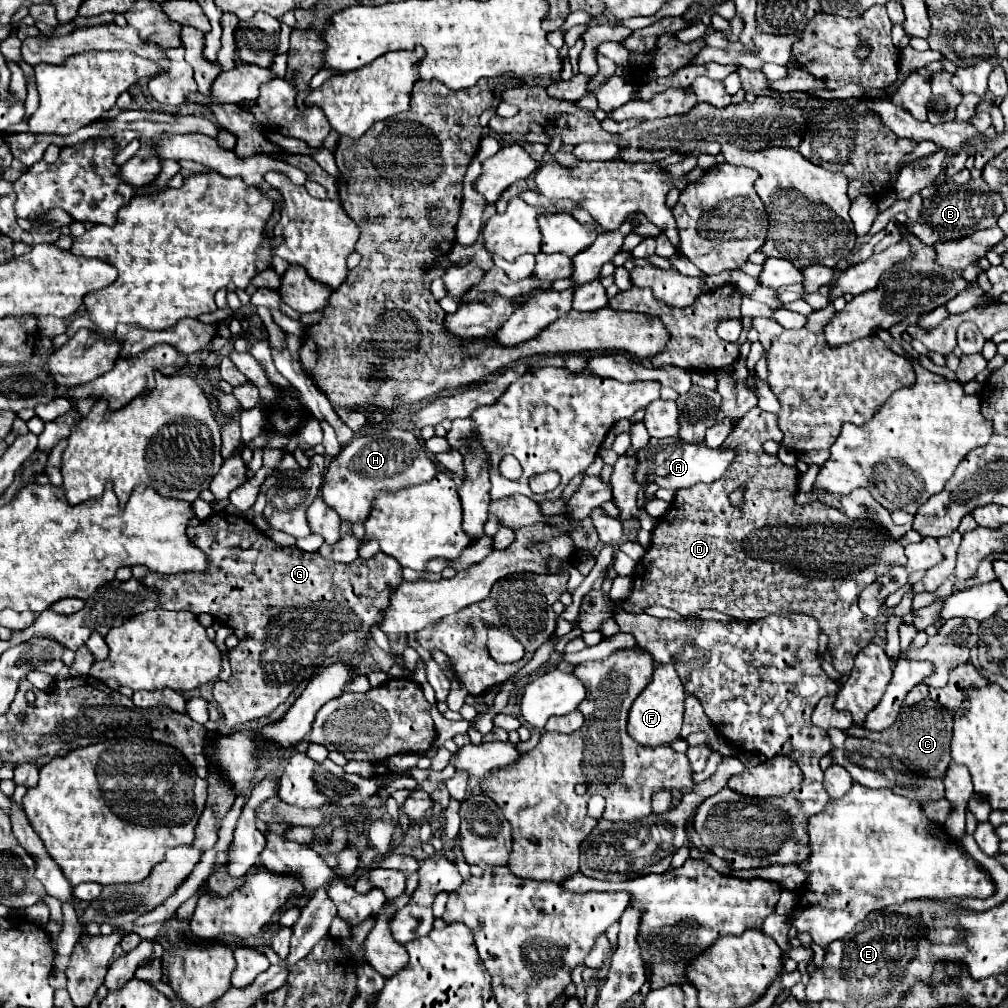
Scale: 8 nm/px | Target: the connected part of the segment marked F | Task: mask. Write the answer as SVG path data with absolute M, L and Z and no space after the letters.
M663 664L653 672L653 680L645 690L637 696L629 710L627 720L627 732L633 740L637 740L643 746L665 746L679 738L681 724L683 724L683 700L685 700L685 688L681 686L681 680L677 678L677 672L673 666Z

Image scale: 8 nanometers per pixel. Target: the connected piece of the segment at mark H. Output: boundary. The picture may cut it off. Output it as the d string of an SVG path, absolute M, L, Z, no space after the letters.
M401 428L379 430L375 434L359 434L353 442L343 446L339 456L335 456L325 472L325 482L321 486L321 498L325 504L339 514L343 522L363 524L375 506L377 496L383 488L397 492L399 488L425 484L437 474L437 466L425 452L423 442L411 432Z

